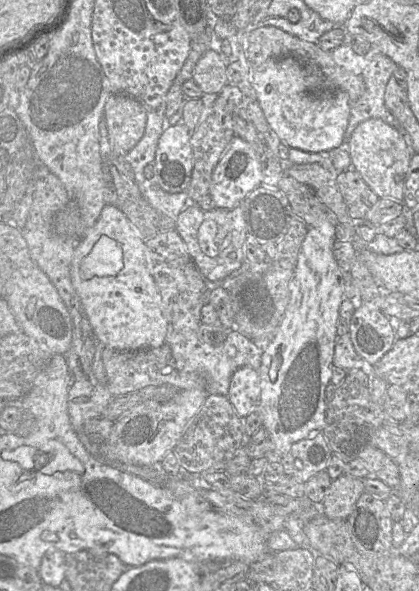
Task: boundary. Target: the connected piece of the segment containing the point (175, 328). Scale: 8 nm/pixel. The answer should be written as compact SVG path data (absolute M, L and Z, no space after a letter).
M199 302L183 316L168 321L168 330L165 344L169 345L173 355L172 366L162 369L161 385L170 385L179 390L189 390L205 387L209 394L227 396L231 377L234 372L243 366L256 370L261 365L262 347L251 338L238 331L232 330L226 340L218 345L211 346L204 343L199 337L201 324L200 311L205 302Z

